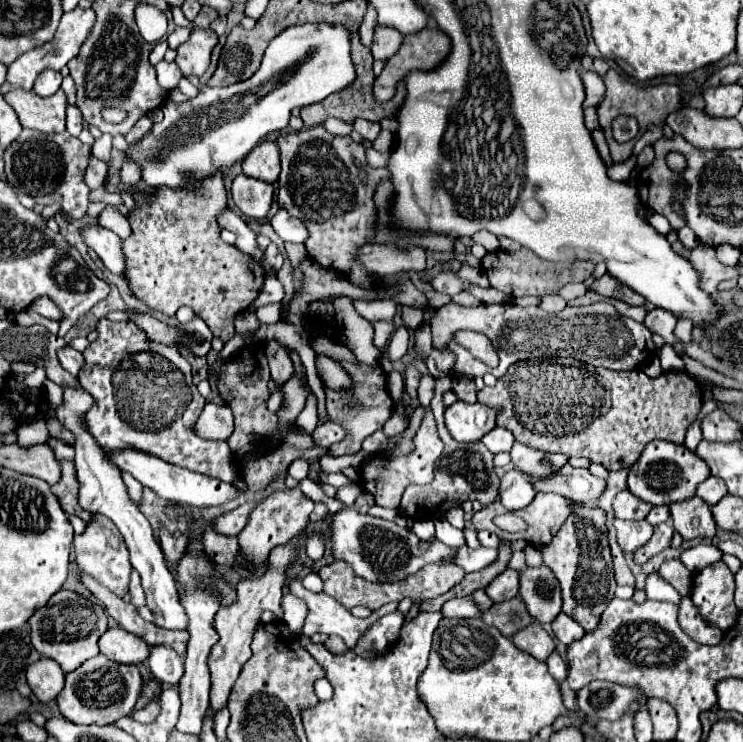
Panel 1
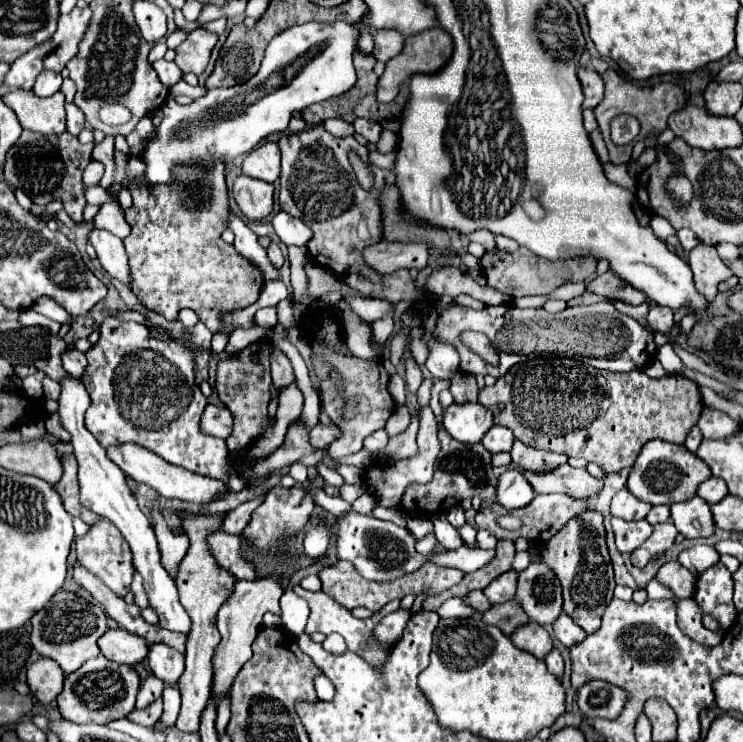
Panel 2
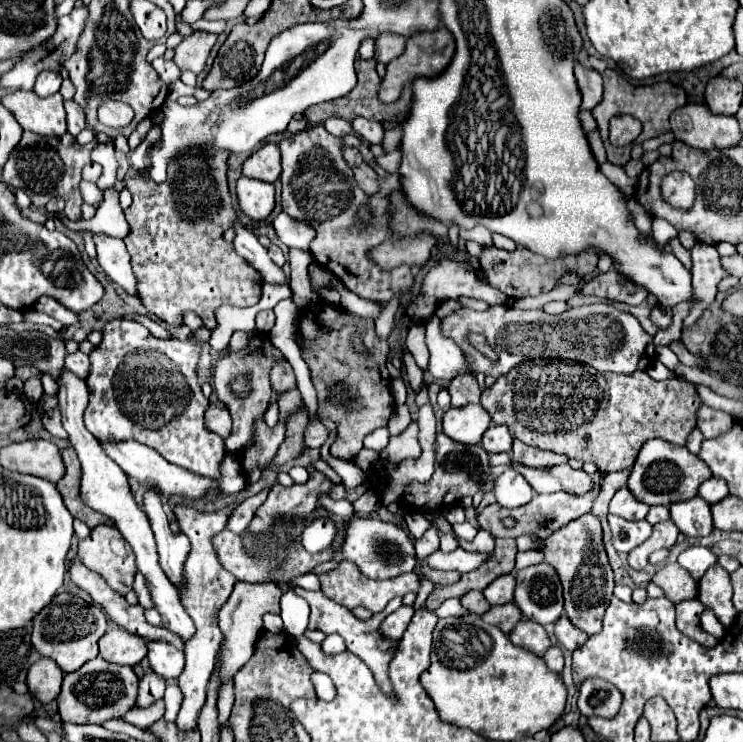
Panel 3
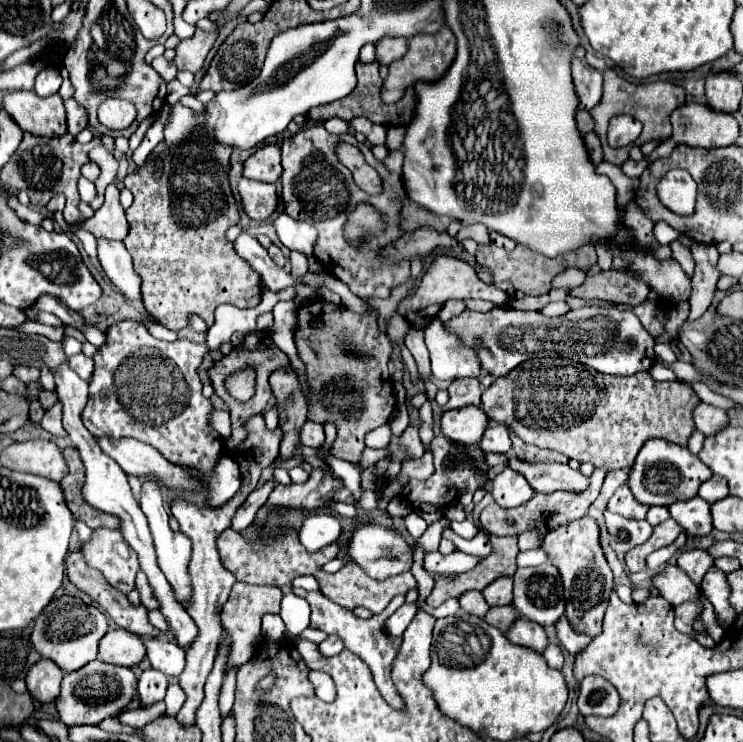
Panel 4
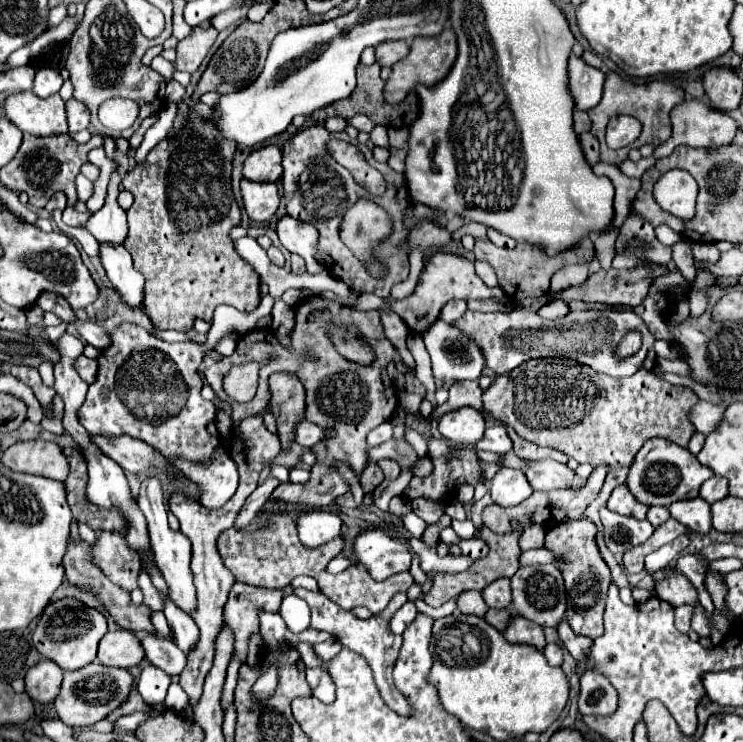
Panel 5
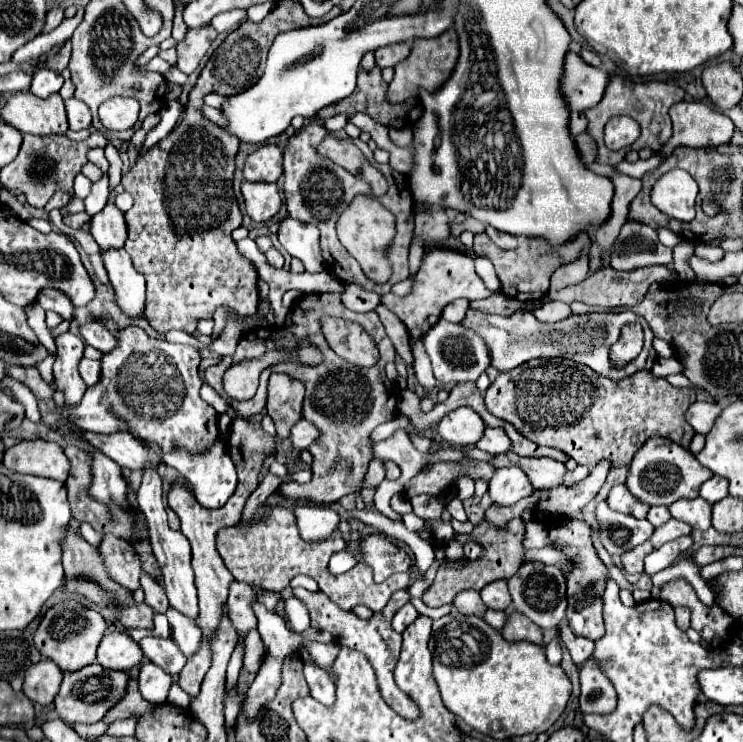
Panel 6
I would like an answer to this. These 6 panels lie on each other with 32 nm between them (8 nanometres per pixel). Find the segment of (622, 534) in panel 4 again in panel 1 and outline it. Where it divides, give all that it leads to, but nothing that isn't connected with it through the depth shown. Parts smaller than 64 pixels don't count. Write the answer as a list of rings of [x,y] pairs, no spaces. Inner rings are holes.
[[[614,520],[614,528],[618,534],[618,546],[622,552],[634,552],[636,548],[644,546],[652,536],[652,526],[646,520],[628,522],[628,520]]]

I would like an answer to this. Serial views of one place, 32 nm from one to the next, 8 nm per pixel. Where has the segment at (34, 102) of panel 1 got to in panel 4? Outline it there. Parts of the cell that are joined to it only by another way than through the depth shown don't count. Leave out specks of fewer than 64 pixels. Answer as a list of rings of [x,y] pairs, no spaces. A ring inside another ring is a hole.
[[[10,92],[2,104],[22,132],[36,136],[66,134],[66,112],[60,94],[40,98],[34,92]]]

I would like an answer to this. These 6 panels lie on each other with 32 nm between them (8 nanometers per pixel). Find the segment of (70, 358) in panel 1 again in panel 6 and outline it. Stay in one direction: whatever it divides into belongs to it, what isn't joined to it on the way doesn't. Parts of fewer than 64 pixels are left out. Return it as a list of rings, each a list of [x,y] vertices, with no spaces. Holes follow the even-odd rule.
[[[82,358],[82,362],[80,362],[80,376],[86,382],[86,386],[96,386],[100,382],[100,362]]]

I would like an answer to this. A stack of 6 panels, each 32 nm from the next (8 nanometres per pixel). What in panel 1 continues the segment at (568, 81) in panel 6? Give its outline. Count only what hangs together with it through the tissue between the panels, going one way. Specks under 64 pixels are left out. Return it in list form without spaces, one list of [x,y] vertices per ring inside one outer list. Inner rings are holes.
[[[582,70],[580,78],[584,82],[584,92],[586,92],[586,100],[584,106],[598,106],[603,99],[606,87],[603,79],[594,72],[594,70]]]

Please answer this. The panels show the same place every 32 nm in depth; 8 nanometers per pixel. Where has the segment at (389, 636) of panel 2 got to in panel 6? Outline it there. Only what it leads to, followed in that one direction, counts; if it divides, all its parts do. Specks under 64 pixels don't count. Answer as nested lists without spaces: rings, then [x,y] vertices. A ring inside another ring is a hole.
[[[408,602],[408,604],[404,604],[404,606],[394,614],[392,628],[394,628],[396,632],[404,632],[404,628],[410,626],[416,618],[418,618],[418,612],[416,612],[416,608]]]

